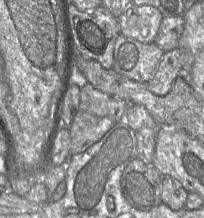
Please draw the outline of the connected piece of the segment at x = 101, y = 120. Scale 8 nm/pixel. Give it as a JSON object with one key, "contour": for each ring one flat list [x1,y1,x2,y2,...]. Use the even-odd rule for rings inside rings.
{"contour":[[79,110,73,118,70,131,70,156,83,153,97,143,116,122,109,117,97,117]]}

